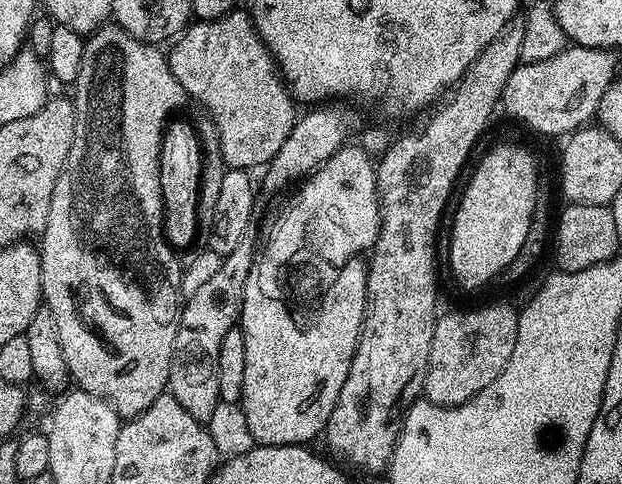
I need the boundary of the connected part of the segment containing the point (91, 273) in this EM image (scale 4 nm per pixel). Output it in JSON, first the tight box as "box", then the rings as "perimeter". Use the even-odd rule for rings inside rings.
{"box":[39,22,187,418],"perimeter":[[[106,22],[85,40],[83,62],[71,93],[75,114],[75,138],[71,142],[71,150],[67,154],[67,162],[63,162],[63,170],[55,182],[55,190],[51,194],[51,210],[47,214],[44,232],[40,233],[39,251],[41,254],[41,294],[43,304],[50,308],[55,316],[59,343],[62,346],[63,358],[69,368],[72,383],[80,391],[90,392],[103,398],[118,416],[132,418],[139,415],[155,398],[166,395],[169,387],[169,371],[171,370],[171,354],[175,346],[177,333],[177,317],[179,305],[182,303],[181,277],[183,264],[177,261],[178,253],[165,240],[162,232],[162,205],[159,184],[161,137],[165,132],[167,121],[174,115],[176,108],[187,104],[183,86],[171,74],[169,57],[156,44],[144,44],[139,38],[127,34],[116,22]]]}

